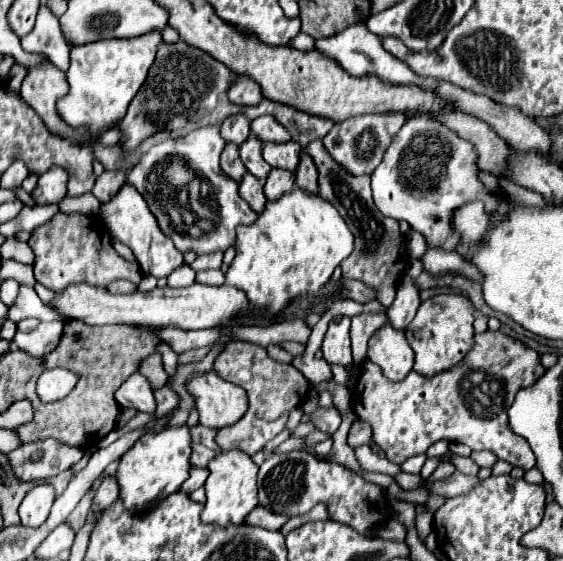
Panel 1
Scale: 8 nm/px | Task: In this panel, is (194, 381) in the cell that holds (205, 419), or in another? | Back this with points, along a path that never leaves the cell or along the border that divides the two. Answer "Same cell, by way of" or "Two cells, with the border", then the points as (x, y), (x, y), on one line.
Same cell, by way of (205, 398)

